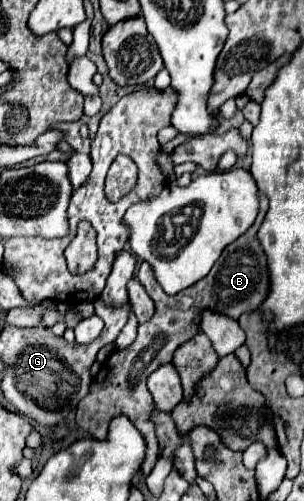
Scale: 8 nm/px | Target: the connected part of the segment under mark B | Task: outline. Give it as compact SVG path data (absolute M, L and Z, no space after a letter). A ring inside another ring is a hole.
M260 193L260 211L258 211L254 225L244 235L240 235L234 243L230 243L230 247L226 247L226 251L222 253L222 257L218 259L214 269L204 279L194 283L194 287L180 291L178 295L164 295L164 291L162 291L162 287L158 287L158 281L154 279L154 273L150 271L150 267L146 267L146 263L140 263L136 277L146 287L148 295L152 295L158 311L154 313L154 317L148 323L142 323L138 327L138 337L130 347L112 351L110 357L102 363L100 373L90 383L88 395L78 403L76 423L80 425L80 429L94 433L96 439L104 439L110 419L120 413L128 415L148 441L148 455L146 455L146 461L142 463L144 475L148 475L152 471L152 467L158 459L158 453L160 453L158 441L154 435L154 423L150 421L152 395L146 387L146 377L150 375L150 371L172 361L176 347L182 345L184 341L192 339L198 333L200 313L204 309L212 309L216 313L224 313L232 319L238 319L242 313L256 311L260 307L260 303L264 301L266 291L268 291L268 269L266 269L266 255L256 241L256 231L264 219L266 211L268 211L268 199L264 193ZM102 389L112 389L110 397L106 393L106 399L102 399ZM116 397L122 399L120 405L116 405Z

